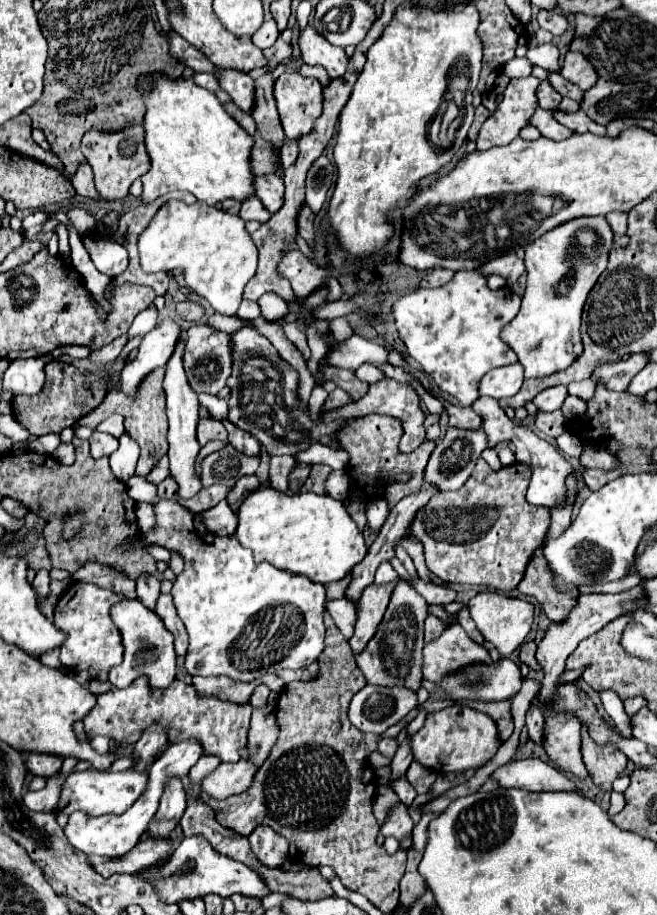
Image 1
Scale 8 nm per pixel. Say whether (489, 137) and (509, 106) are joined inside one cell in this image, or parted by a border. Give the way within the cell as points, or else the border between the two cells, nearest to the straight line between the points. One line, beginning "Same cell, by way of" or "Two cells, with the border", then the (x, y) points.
Same cell, by way of (490, 137)

